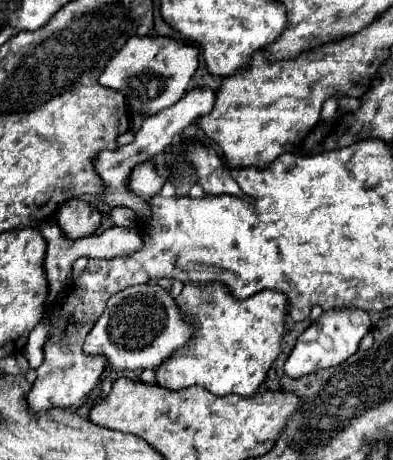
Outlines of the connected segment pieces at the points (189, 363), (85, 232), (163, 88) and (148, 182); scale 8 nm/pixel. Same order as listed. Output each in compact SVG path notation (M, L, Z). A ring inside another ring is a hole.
M184 282L184 290L176 302L188 320L194 320L196 328L192 340L156 370L158 386L170 390L202 386L216 396L256 394L266 380L266 372L282 352L288 298L276 290L264 290L238 300L220 282Z
M66 200L58 210L58 224L70 238L82 238L96 232L100 224L100 208L84 200Z
M132 36L128 44L108 62L106 72L100 76L100 84L124 94L134 108L130 130L136 132L144 118L176 104L184 96L192 74L198 68L198 48L192 44L180 44L168 36Z
M148 158L146 162L142 162L134 168L134 172L130 176L130 190L148 202L152 196L156 196L160 192L164 182L166 182L164 176L160 176L156 166L152 164L152 158Z

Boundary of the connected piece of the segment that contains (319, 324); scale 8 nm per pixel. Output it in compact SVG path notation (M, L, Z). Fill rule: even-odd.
M350 308L350 310L336 310L336 312L324 312L310 328L306 328L300 338L296 340L296 346L292 350L292 354L288 356L286 364L284 364L284 372L288 376L306 376L314 370L322 370L322 368L330 368L336 366L340 362L344 362L348 356L352 356L358 350L360 340L364 338L364 334L370 330L372 322L368 312L358 310L358 308Z

